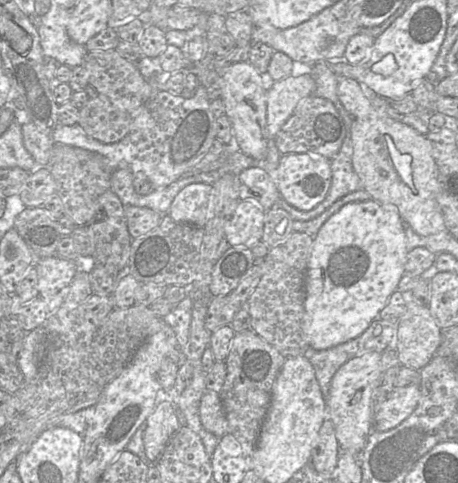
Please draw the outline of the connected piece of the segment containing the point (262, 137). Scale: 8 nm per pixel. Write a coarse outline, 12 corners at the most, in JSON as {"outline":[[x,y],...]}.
{"outline":[[249,62],[226,66],[221,99],[238,150],[267,154],[267,103]]}

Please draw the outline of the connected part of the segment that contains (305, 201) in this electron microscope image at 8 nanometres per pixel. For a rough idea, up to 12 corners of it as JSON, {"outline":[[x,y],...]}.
{"outline":[[283,154],[275,170],[281,198],[303,211],[324,200],[330,161]]}

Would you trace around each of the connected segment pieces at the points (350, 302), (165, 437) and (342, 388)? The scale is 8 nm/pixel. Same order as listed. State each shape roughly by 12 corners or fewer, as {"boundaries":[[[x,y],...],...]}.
{"boundaries":[[[351,202],[313,237],[311,349],[361,335],[405,274],[393,205]],[[162,401],[144,424],[144,447],[158,461],[180,427],[170,402]],[[380,352],[335,373],[326,398],[341,452],[361,454],[373,429]]]}

